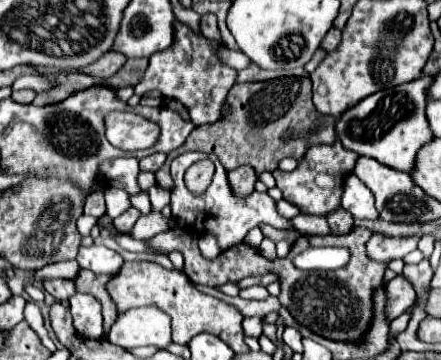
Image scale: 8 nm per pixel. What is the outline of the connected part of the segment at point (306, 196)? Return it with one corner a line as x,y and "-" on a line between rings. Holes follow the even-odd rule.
336,140
334,144
320,144
320,146
310,146
306,150
306,154
302,156
300,164
296,166
296,170
292,172
282,172
282,170
274,170
274,178
276,178
276,186
282,190
282,196
284,200
288,200
290,204
294,204
296,208
300,208
300,214
314,214
314,216
326,216
326,214
332,214
334,210
340,208
340,200
342,200
342,184
344,184
344,178
354,170
356,166
356,160
358,156
352,154
352,150
344,148
340,140
-
320,172
330,172
338,176
338,182
334,188
320,188
316,184
316,176

